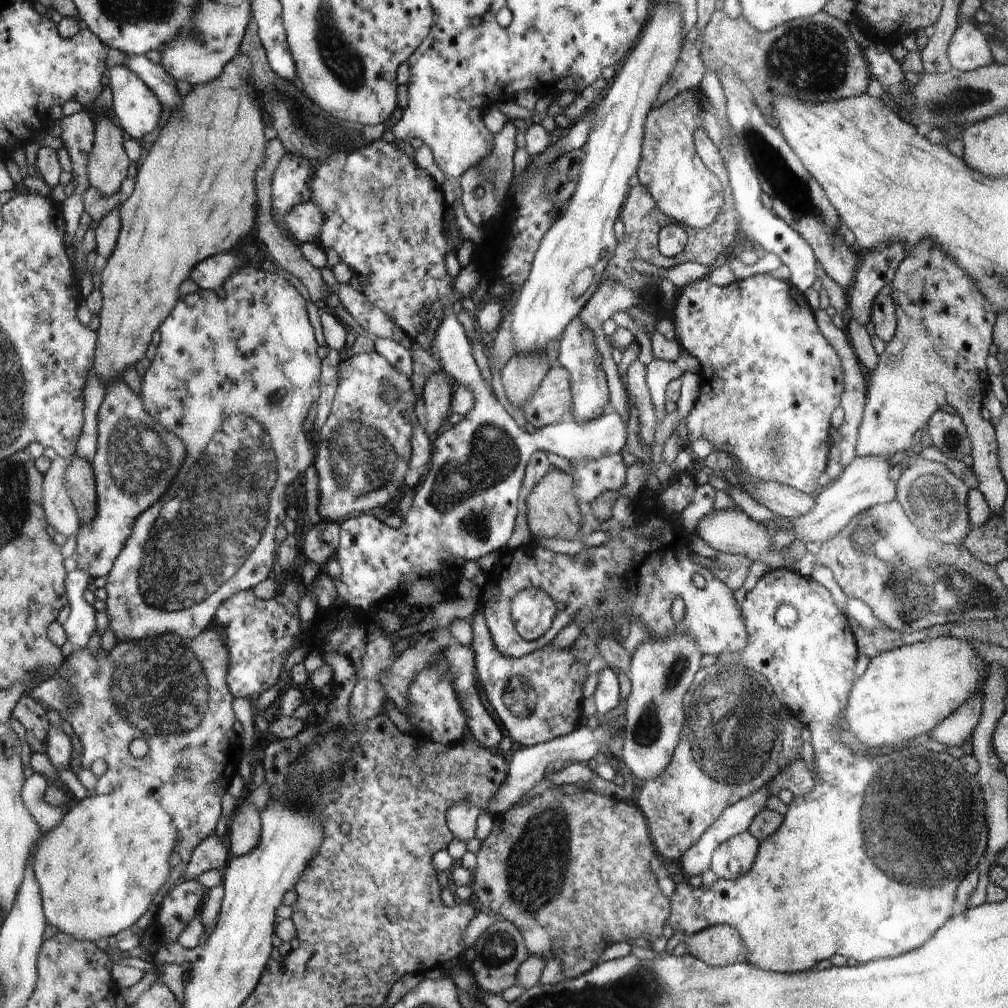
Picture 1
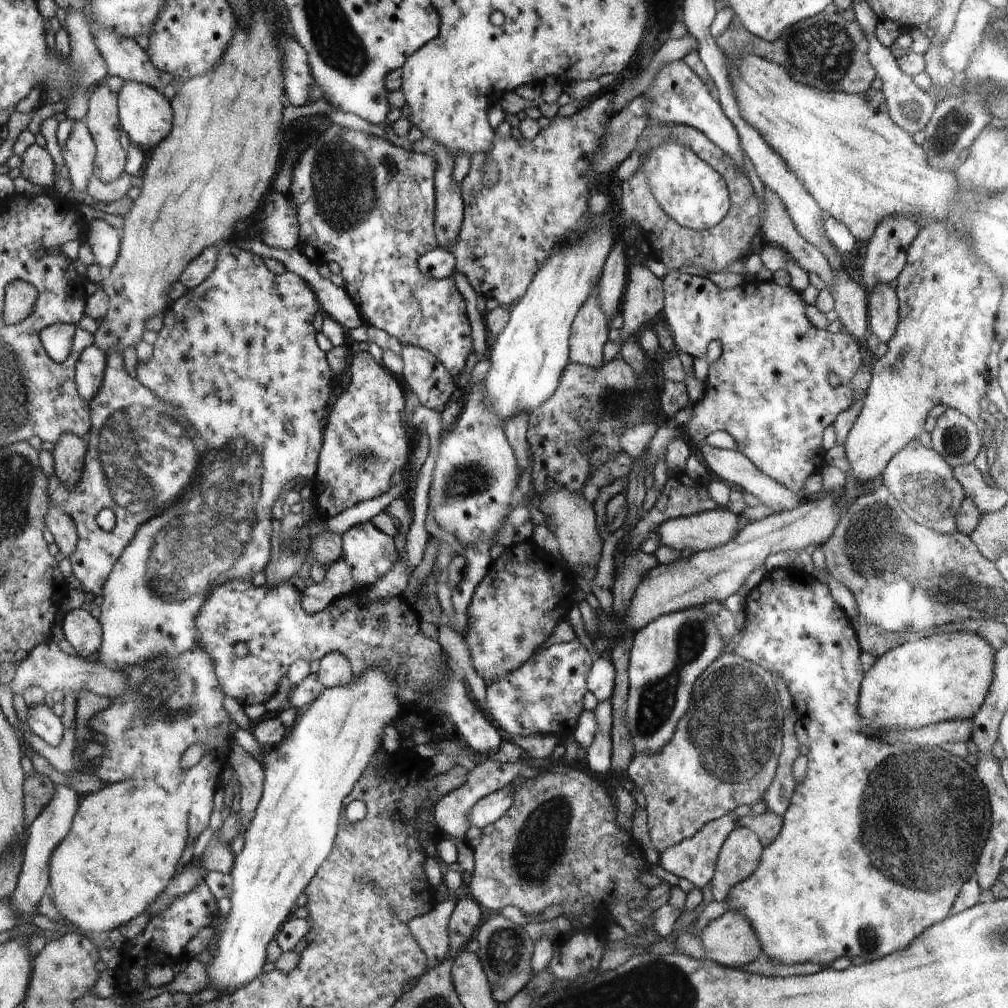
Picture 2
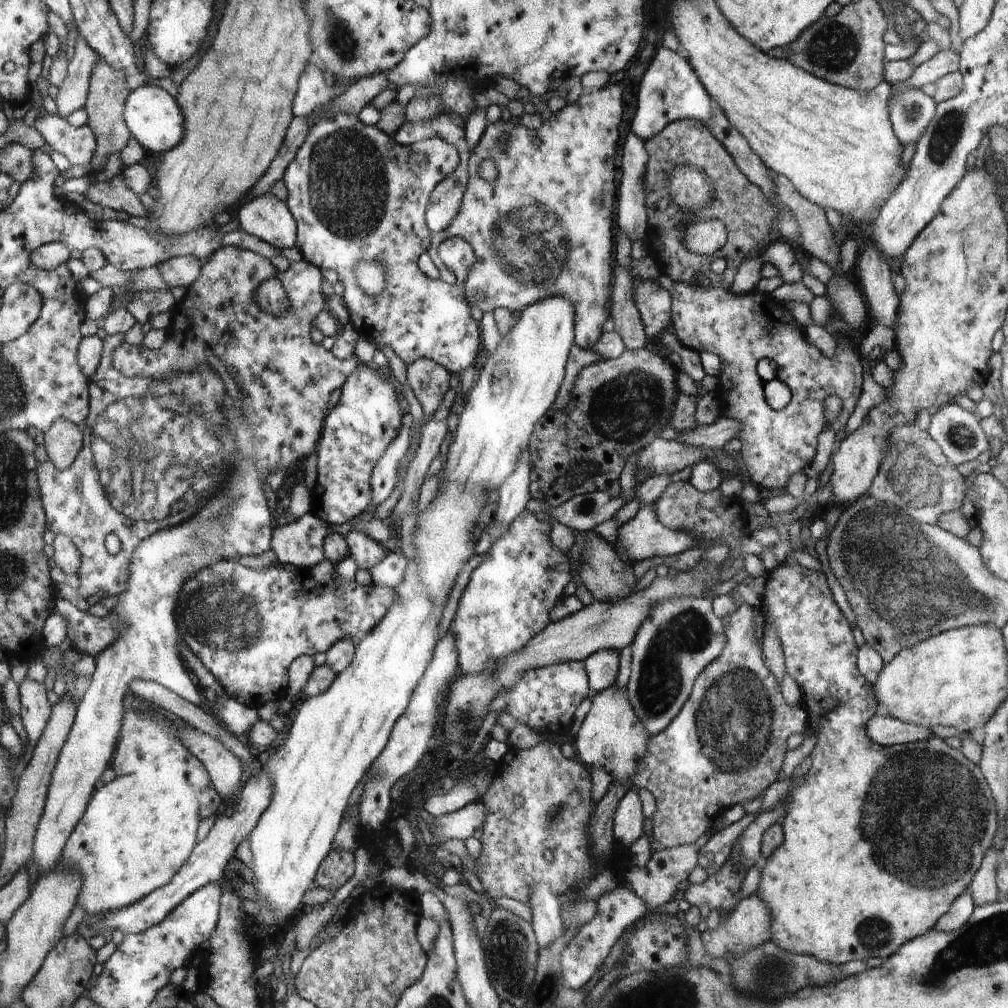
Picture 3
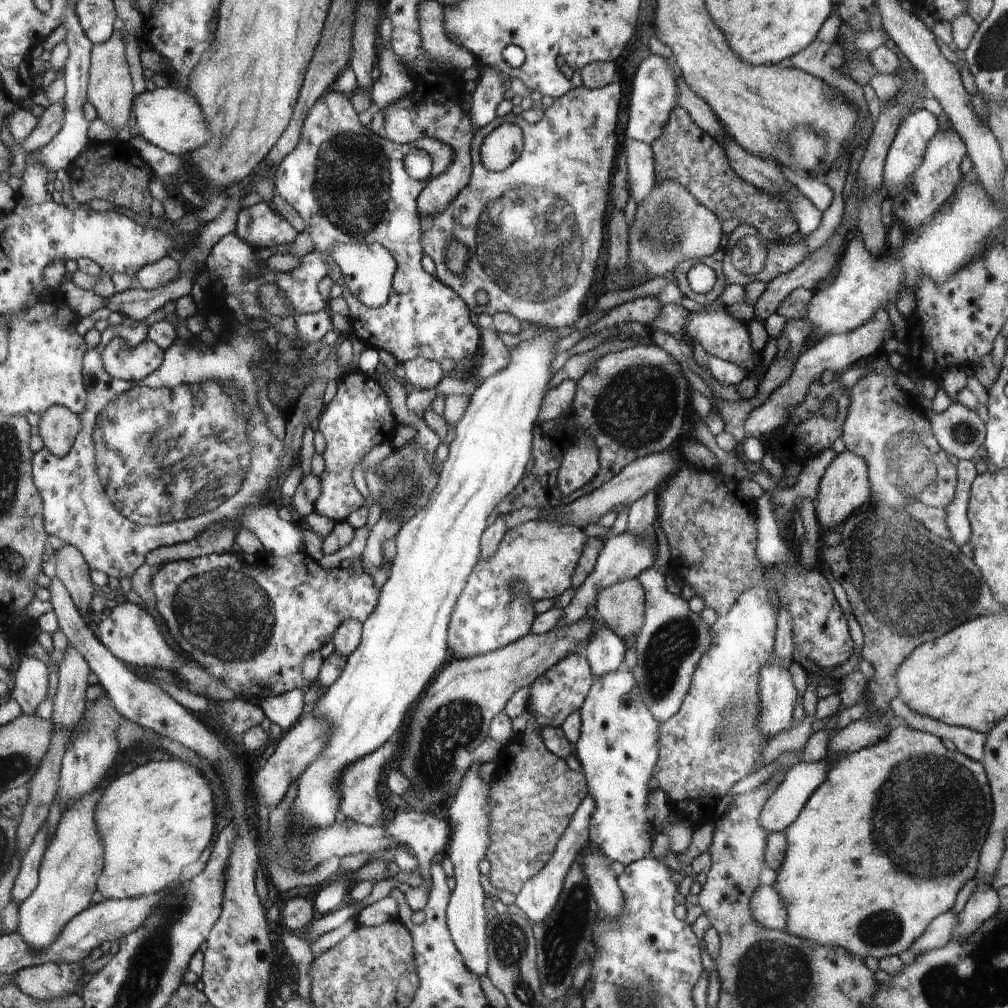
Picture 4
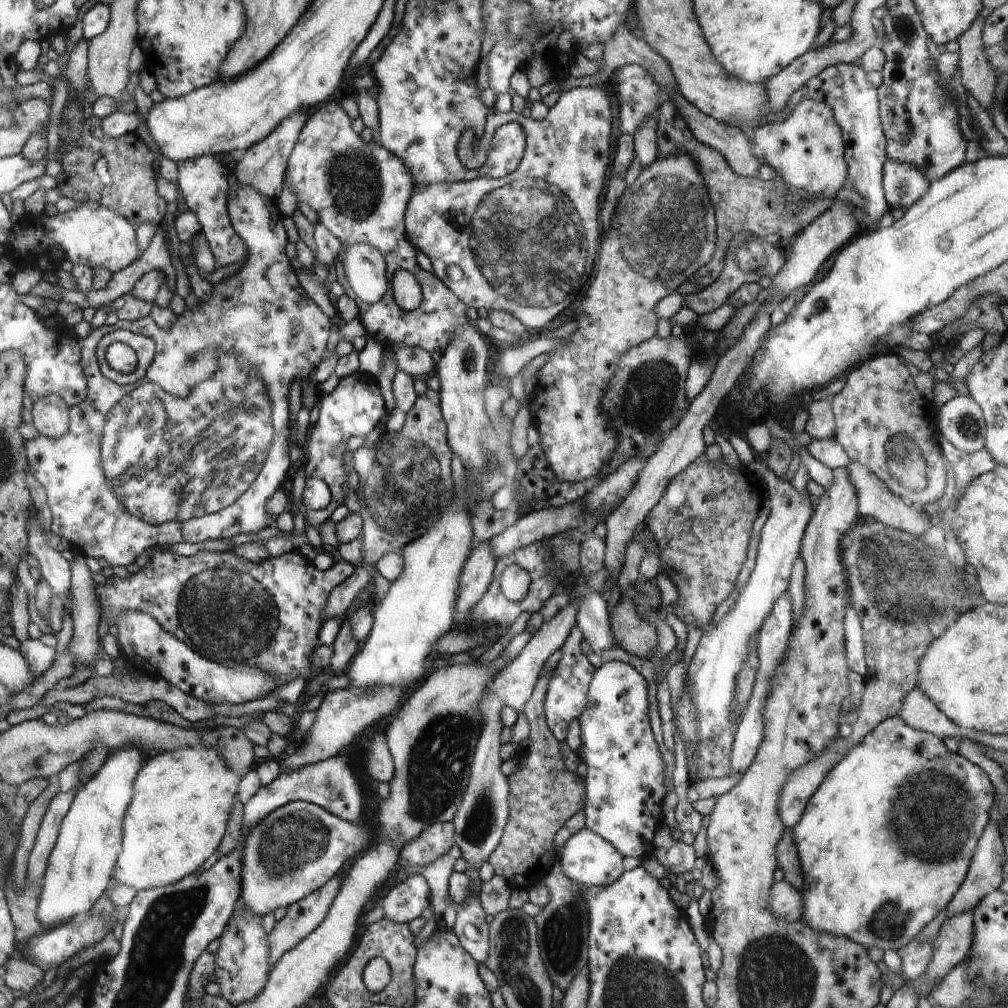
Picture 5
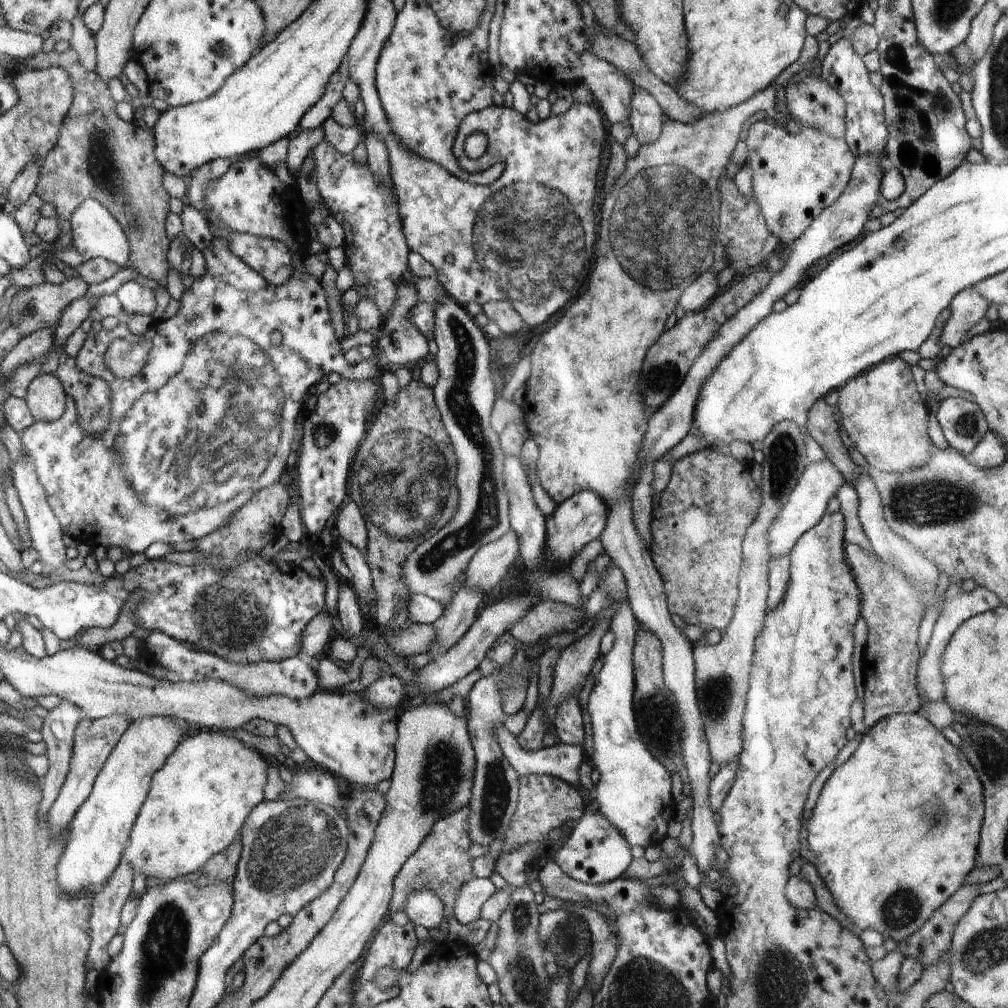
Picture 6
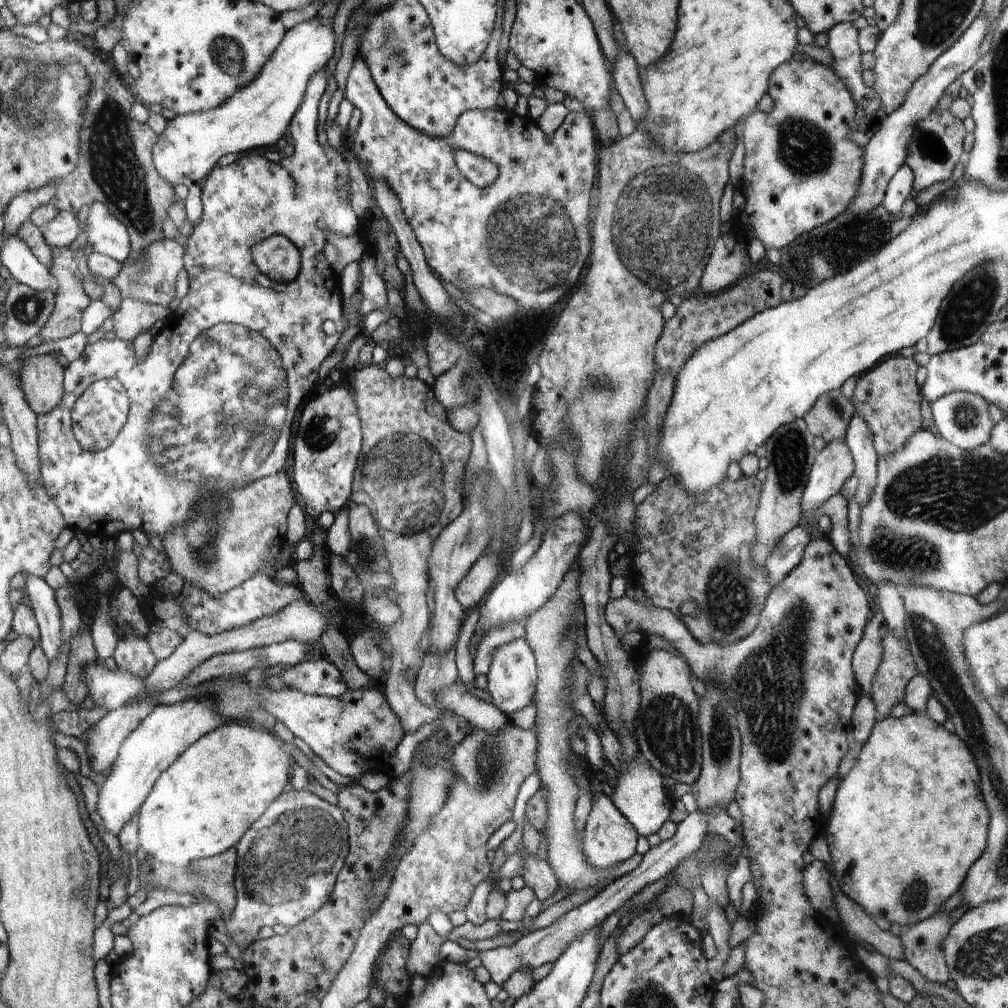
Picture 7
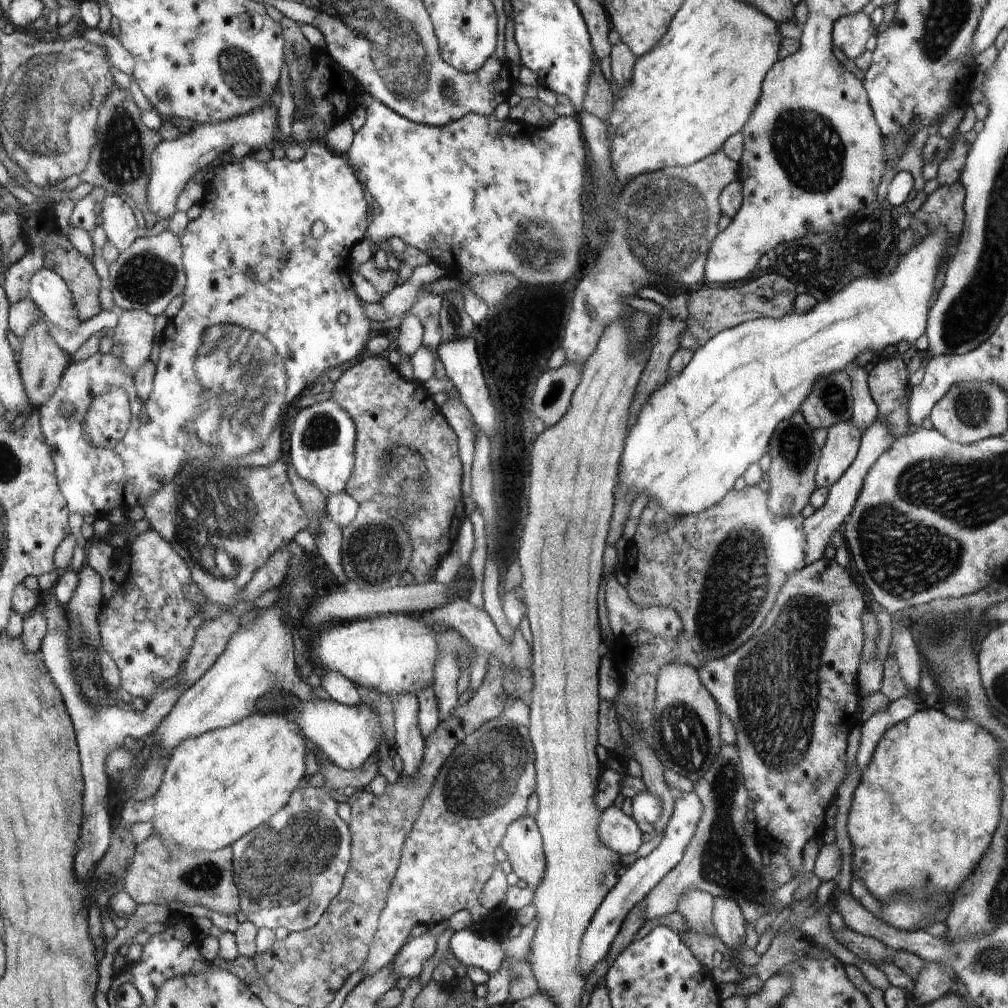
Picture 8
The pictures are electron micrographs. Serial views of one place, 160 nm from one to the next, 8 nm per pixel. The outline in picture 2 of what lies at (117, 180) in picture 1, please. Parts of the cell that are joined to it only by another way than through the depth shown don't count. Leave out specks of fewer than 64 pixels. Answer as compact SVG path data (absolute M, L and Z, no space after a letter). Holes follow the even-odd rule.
M105 82L93 88L88 98L89 104L84 120L87 128L92 132L92 137L95 138L94 177L104 183L114 182L125 172L131 140L123 130L122 122L118 120L119 104L116 104L116 94L110 90Z

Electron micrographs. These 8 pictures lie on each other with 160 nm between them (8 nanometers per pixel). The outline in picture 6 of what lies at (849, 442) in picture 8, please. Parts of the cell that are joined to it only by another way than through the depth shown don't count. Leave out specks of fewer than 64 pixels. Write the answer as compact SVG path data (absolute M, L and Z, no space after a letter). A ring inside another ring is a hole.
M827 458L820 462L810 462L802 474L795 490L791 492L787 503L780 509L772 522L769 532L769 551L771 558L789 554L803 534L815 527L826 514L828 500L837 496L839 488L845 483L843 474Z

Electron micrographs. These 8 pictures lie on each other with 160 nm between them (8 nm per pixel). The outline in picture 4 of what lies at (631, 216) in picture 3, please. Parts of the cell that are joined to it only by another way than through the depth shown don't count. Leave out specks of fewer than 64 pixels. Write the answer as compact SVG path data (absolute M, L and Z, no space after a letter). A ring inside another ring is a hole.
M626 138L622 150L627 160L631 196L638 204L656 184L651 145Z

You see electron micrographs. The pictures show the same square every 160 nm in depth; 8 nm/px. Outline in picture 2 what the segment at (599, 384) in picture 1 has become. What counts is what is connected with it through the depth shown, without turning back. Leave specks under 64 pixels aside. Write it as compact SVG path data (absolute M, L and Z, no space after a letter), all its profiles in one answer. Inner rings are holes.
M595 290L571 325L570 362L598 369L605 362L604 344L608 340L608 317L600 308Z

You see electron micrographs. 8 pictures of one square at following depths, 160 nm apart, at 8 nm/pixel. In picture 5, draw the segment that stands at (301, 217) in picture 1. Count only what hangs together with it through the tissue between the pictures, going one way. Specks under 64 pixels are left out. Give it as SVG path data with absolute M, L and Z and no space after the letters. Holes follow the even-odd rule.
M232 178L230 190L228 192L227 212L230 216L231 223L237 233L245 236L249 241L249 256L244 262L239 272L235 272L229 277L224 277L220 283L213 286L213 295L208 300L203 300L198 303L194 310L185 308L177 315L177 319L169 326L168 330L161 329L148 314L146 317L137 321L118 321L114 325L102 325L91 329L90 334L85 339L80 340L82 348L82 365L83 371L87 377L87 398L82 403L70 406L70 426L66 435L55 439L38 434L38 436L28 439L25 444L27 457L31 465L33 477L42 484L43 489L46 491L47 503L49 504L49 511L51 512L51 524L48 528L52 534L64 536L69 540L72 547L77 548L84 558L92 556L94 558L104 558L111 566L128 566L131 562L135 562L135 558L145 552L147 548L156 546L171 546L178 544L178 542L188 542L194 544L204 540L216 540L224 538L232 538L236 534L256 534L262 528L270 525L276 525L274 517L271 516L268 510L268 502L272 499L275 492L279 490L284 482L284 476L290 468L290 458L288 458L288 392L293 382L304 382L308 378L308 374L324 360L326 356L326 340L328 340L328 332L330 332L330 320L324 316L324 312L314 304L314 300L310 300L304 292L304 288L298 284L296 274L290 266L290 260L284 254L286 248L286 230L284 224L280 220L280 209L277 204L277 197L268 198L262 196L257 190L251 186L237 181L238 178ZM118 329L124 329L133 333L138 333L150 337L155 340L156 352L155 358L151 367L148 368L147 374L143 379L131 385L119 385L115 381L105 377L100 368L98 357L95 355L98 350L99 343L102 342L104 335L114 332ZM252 366L256 366L264 378L266 384L265 392L270 394L274 412L270 418L270 408L268 406L268 398L264 396L264 386L262 380L252 376ZM223 394L228 396L228 400L232 400L234 404L238 404L236 412L230 412L226 404L226 398ZM124 488L132 488L138 490L138 496L128 496L124 492Z

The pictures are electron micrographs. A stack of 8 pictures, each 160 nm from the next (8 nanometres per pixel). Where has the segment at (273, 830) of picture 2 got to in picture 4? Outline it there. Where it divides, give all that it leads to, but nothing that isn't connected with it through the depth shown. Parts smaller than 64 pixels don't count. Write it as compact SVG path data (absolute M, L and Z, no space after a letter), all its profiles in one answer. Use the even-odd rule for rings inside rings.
M542 326L539 328L542 330L540 335L510 349L510 362L504 370L480 381L471 394L470 405L456 425L456 438L449 444L449 453L441 466L438 486L432 491L430 502L404 523L394 537L397 553L387 566L388 576L380 590L378 606L363 623L361 644L347 656L342 674L334 684L326 688L324 696L312 712L315 717L333 724L333 734L328 746L297 780L298 794L291 807L293 830L286 838L299 862L308 836L331 826L340 814L340 780L344 776L344 770L352 763L371 755L395 735L404 722L408 708L420 698L420 694L429 686L428 682L448 656L446 630L449 630L450 614L463 588L467 586L467 580L475 570L476 563L479 562L483 532L489 525L486 518L516 488L531 460L534 428L538 422L546 386L553 376L548 368L556 357L554 344L560 340L554 339L551 333L555 329Z

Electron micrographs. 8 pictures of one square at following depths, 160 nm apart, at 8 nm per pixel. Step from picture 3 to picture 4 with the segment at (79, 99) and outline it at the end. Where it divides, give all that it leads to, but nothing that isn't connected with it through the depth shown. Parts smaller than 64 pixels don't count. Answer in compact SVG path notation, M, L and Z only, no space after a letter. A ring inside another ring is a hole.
M63 102L44 109L43 114L37 118L36 128L21 142L26 154L40 150L58 134L63 125L63 114Z

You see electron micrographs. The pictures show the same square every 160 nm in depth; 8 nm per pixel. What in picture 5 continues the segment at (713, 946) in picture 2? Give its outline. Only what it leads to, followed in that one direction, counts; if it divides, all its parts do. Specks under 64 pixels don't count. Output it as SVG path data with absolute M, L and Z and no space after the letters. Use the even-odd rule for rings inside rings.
M786 879L776 881L771 890L770 906L776 916L785 921L800 921L803 918L805 900L803 894Z

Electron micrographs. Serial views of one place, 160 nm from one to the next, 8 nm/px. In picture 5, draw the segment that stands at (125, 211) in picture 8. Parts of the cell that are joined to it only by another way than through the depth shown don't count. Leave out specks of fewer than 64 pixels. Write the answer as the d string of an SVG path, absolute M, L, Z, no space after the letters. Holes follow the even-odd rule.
M84 201L79 207L51 217L45 212L39 215L25 213L22 223L18 226L19 234L13 232L13 238L8 245L13 252L26 258L29 252L42 254L60 246L66 259L74 265L89 267L103 266L113 275L123 268L130 267L140 255L134 226L120 212L106 208L96 201Z

